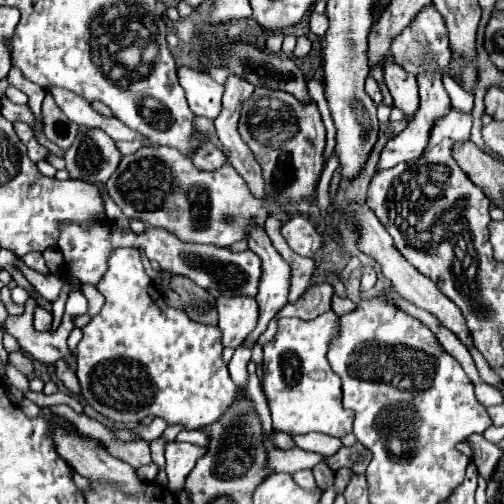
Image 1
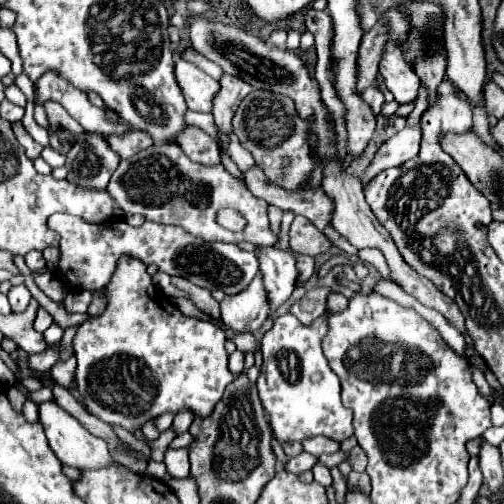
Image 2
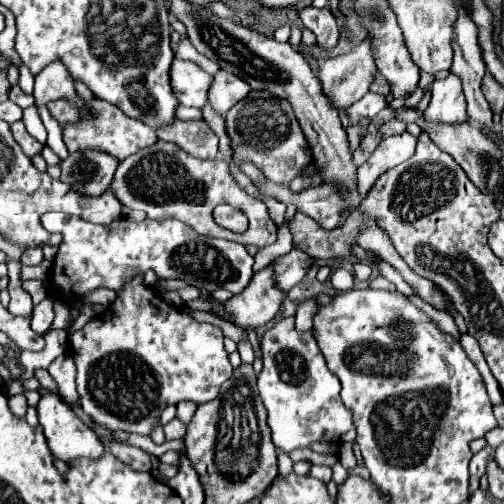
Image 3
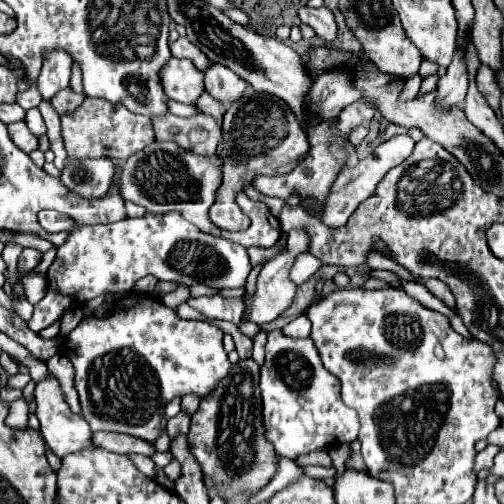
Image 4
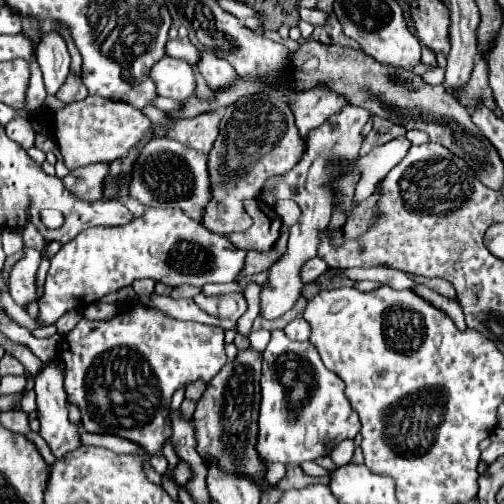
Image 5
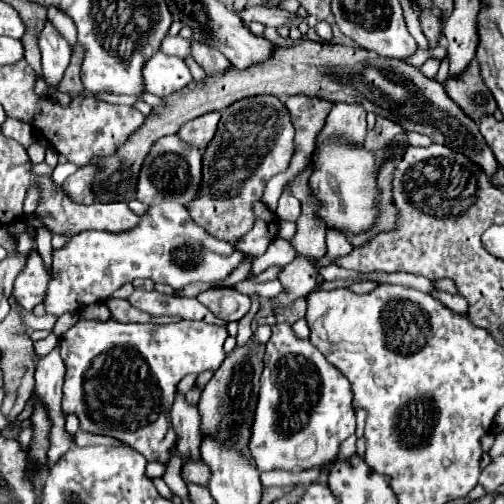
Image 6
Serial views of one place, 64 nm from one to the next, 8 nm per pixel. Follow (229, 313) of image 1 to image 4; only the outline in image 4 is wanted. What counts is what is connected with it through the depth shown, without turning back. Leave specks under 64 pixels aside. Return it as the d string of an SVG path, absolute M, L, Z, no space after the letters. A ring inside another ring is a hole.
M300 230L288 232L288 252L276 256L270 262L266 262L264 268L262 268L262 272L258 274L256 292L242 296L244 306L246 306L246 310L244 310L244 318L246 320L256 322L256 324L266 324L266 322L272 322L274 318L278 318L290 306L290 302L294 298L294 292L296 292L296 284L288 280L288 272L290 272L290 266L292 266L294 258L300 252L306 252L306 250L308 250L308 236L304 232L300 232Z

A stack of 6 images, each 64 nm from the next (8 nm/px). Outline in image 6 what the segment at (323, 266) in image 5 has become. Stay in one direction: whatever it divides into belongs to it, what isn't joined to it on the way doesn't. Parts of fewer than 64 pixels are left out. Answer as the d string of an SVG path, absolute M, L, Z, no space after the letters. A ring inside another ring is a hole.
M327 229L326 243L328 243L328 251L326 252L326 256L322 256L320 260L314 262L316 270L320 270L322 266L330 264L334 258L344 256L344 254L348 254L352 250L352 244L346 240L346 236L342 232L336 232L333 229Z

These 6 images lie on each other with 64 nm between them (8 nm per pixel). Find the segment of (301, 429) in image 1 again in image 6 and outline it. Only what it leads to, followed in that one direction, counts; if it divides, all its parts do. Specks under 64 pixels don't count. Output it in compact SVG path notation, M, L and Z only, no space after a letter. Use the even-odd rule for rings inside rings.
M290 324L272 326L272 338L266 344L264 354L264 372L260 378L260 396L256 406L256 416L252 424L250 454L258 470L304 470L310 466L322 466L336 460L338 446L356 430L356 412L352 408L352 392L348 380L330 366L322 352L312 346L310 340L300 340L290 330Z

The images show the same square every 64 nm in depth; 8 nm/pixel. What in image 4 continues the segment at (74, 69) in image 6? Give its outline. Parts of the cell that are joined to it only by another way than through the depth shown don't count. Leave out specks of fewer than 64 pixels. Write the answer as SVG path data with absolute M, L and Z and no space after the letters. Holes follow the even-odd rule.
M66 88L66 90L58 92L50 100L50 104L60 116L64 116L68 112L76 112L76 108L82 104L82 100L84 100L84 94L76 94L76 92L72 92L72 88Z

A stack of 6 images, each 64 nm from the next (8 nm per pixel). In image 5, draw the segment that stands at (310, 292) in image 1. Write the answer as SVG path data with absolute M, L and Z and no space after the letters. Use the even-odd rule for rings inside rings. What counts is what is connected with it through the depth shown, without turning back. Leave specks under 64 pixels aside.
M296 318L296 320L292 320L292 322L284 328L284 334L286 334L290 340L308 340L308 336L310 336L308 322L306 322L304 318Z

